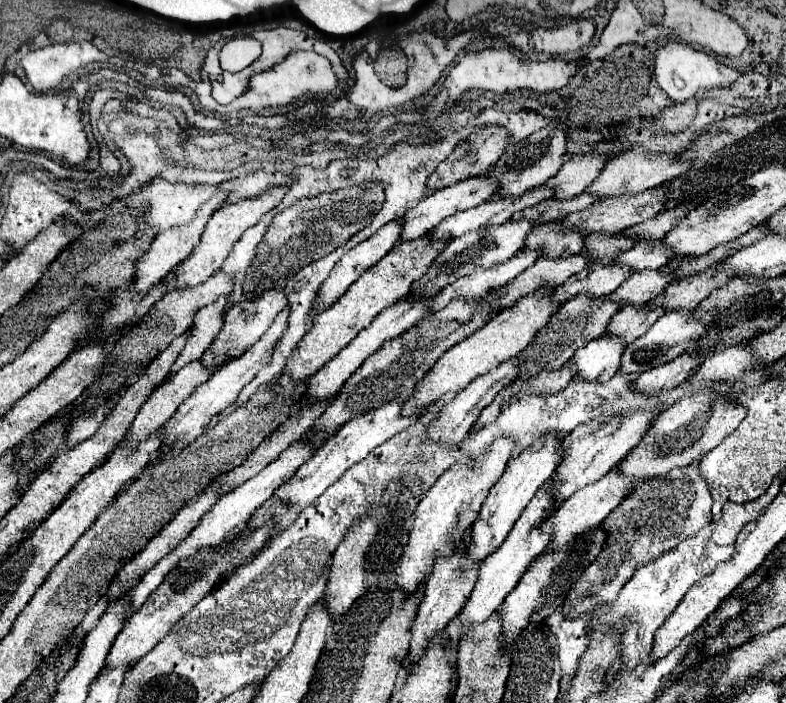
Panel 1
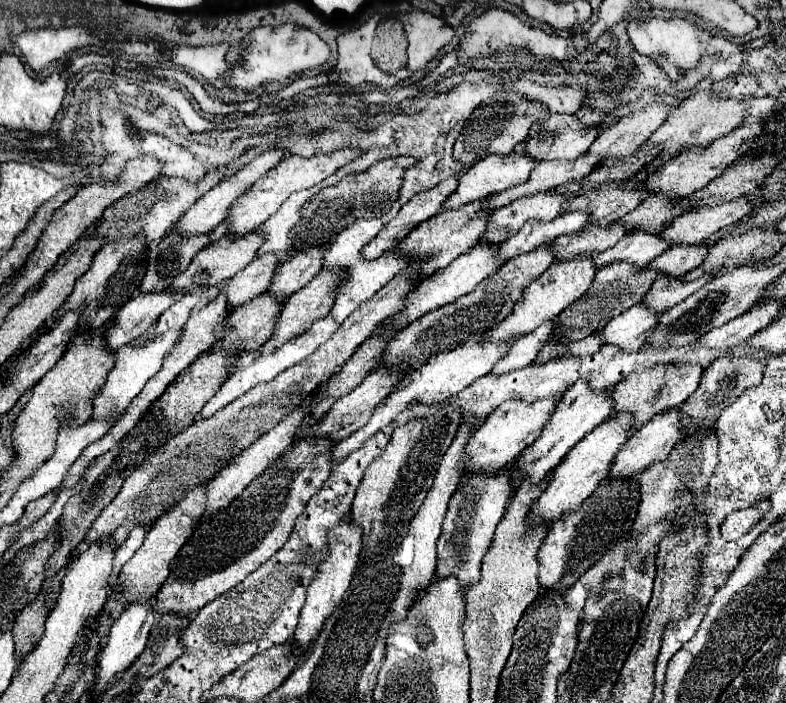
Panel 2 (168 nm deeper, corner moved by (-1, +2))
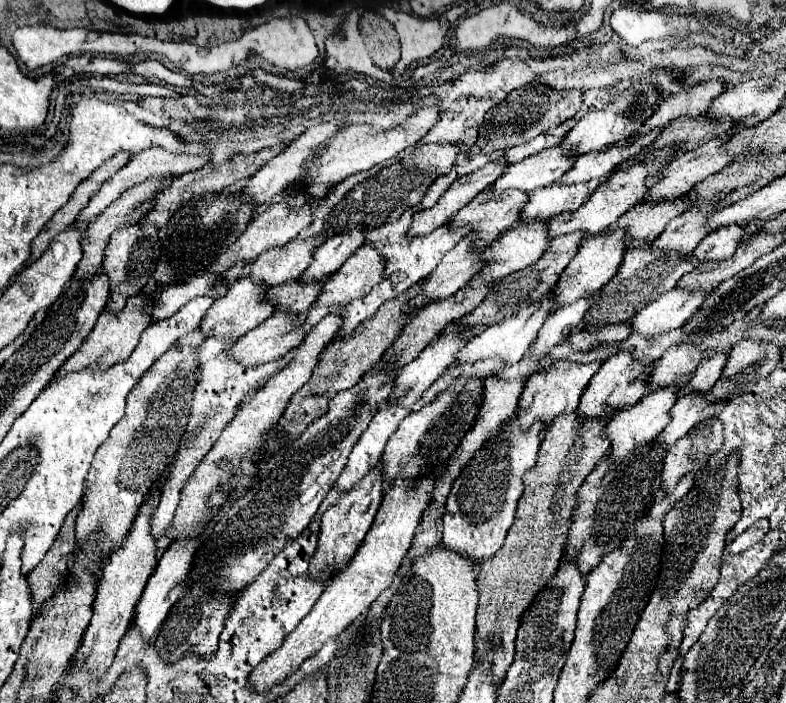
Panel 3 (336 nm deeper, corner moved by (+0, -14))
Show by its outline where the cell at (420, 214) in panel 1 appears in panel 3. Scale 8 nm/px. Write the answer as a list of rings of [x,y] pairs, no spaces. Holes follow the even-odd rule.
[[[554,146],[548,150],[542,150],[518,164],[506,166],[504,174],[494,182],[494,192],[504,192],[504,190],[520,190],[520,192],[534,192],[536,188],[548,186],[554,180],[558,180],[574,160],[568,156],[562,156],[562,148]]]

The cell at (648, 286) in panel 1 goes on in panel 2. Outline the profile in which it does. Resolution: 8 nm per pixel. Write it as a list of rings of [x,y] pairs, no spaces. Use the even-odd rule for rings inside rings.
[[[677,244],[667,252],[663,252],[663,256],[657,256],[649,266],[661,270],[663,274],[681,276],[701,266],[709,254],[709,248],[711,248],[709,244],[689,244],[689,246]]]

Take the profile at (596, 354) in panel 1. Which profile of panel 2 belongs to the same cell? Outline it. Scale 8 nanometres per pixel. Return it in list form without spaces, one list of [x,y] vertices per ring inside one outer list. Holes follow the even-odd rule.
[[[637,302],[629,310],[615,316],[603,330],[603,344],[617,344],[623,352],[639,350],[659,324],[659,312],[649,310],[647,304]]]

